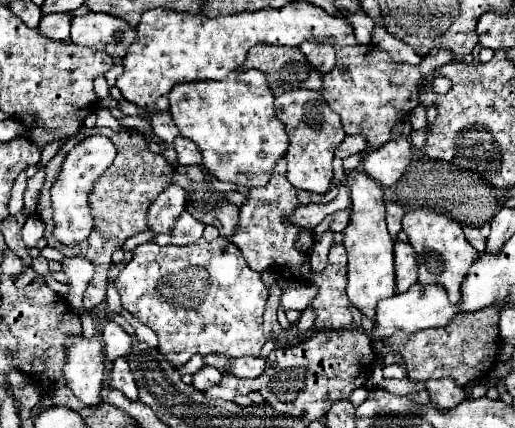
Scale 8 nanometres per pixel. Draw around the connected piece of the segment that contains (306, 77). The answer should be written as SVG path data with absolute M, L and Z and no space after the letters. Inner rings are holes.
M256 44L254 48L250 48L240 70L250 68L262 70L268 76L268 86L274 96L298 88L322 90L322 74L306 60L306 56L296 46Z

